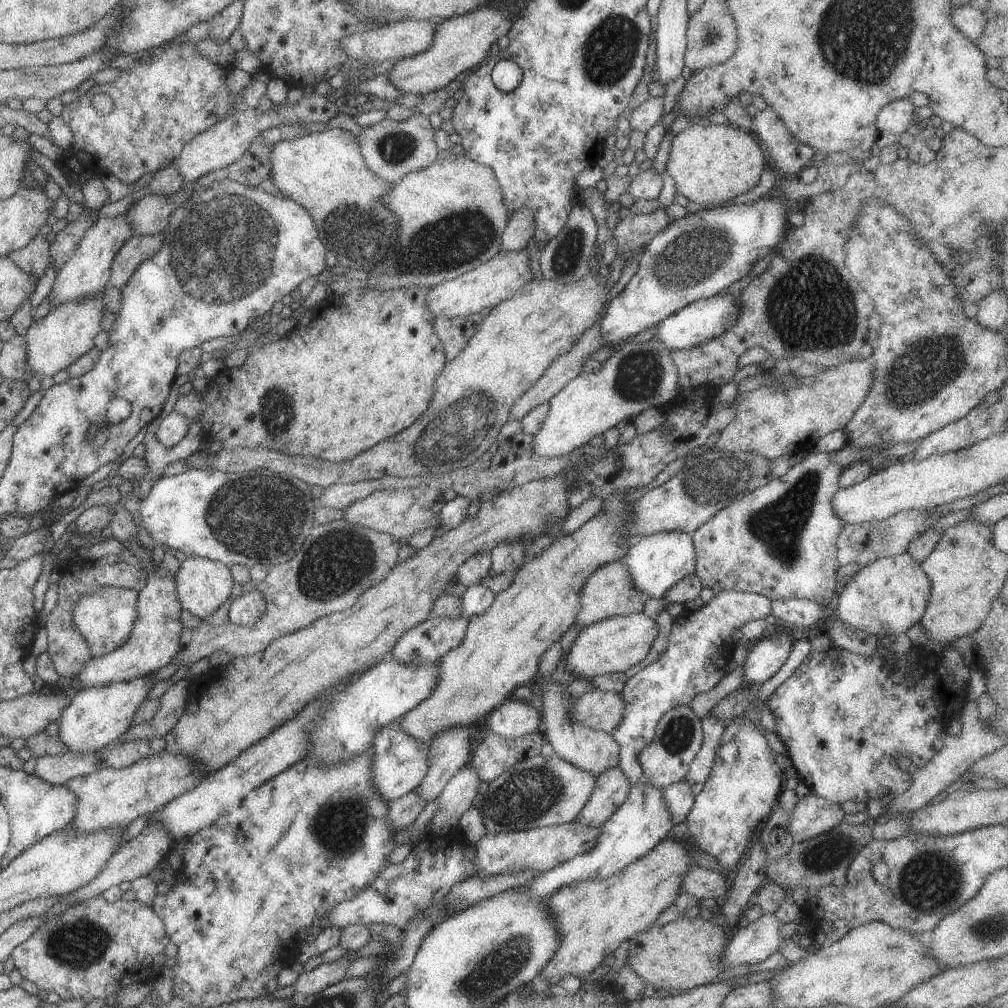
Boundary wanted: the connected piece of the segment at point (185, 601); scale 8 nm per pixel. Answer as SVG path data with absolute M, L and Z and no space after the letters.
M188 556L175 574L175 583L182 608L204 620L207 616L214 614L230 598L234 579L229 565L204 557Z

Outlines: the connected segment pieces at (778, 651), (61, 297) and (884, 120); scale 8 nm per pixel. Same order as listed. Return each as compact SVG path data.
M779 627L776 633L753 644L748 649L744 668L744 682L762 685L772 678L790 656L794 642L789 634Z
M126 212L115 217L100 213L98 220L84 232L72 258L57 272L53 290L48 295L52 298L52 306L84 297L95 297L100 291L104 291L111 277L115 256L122 245L134 236L134 232L131 218Z
M910 98L889 102L878 112L877 127L880 132L891 132L897 136L911 131L917 120L914 109Z

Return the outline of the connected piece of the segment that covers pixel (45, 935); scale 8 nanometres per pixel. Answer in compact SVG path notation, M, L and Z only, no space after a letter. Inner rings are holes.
M98 895L70 907L63 915L47 920L28 940L19 944L11 955L21 976L34 982L39 990L56 992L61 1001L82 998L88 1003L93 998L106 1000L129 984L154 982L168 958L164 948L170 941L164 922L150 905L124 899L111 903Z

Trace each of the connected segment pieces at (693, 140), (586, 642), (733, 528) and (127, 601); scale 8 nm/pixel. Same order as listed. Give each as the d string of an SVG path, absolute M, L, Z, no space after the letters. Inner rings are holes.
M729 122L712 126L694 124L674 135L666 169L676 181L683 201L694 201L709 208L730 204L736 196L752 190L768 165L760 140Z
M644 611L627 617L608 617L593 622L584 627L575 639L572 639L572 647L566 656L565 668L575 678L582 679L624 673L627 668L646 658L658 636L659 628L659 624L645 615Z
M836 452L812 453L795 464L783 477L774 477L766 486L748 493L743 499L723 508L716 516L705 522L692 533L697 554L696 574L702 588L712 588L714 594L721 590L755 592L770 598L808 599L814 601L831 614L835 621L829 630L832 645L850 652L871 657L878 644L878 636L838 621L831 610L835 606L842 582L839 582L837 540L844 526L842 519L834 511L833 498L841 488L839 480L844 470L842 465L832 460Z
M102 587L90 595L81 596L73 612L73 621L88 641L94 657L103 657L111 653L129 639L138 616L138 597L139 592L116 587Z

